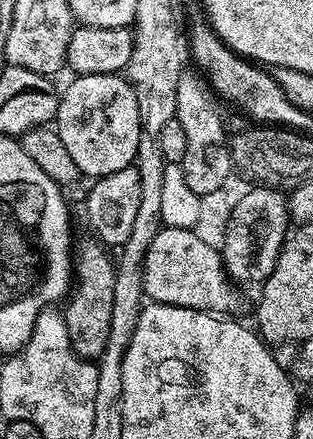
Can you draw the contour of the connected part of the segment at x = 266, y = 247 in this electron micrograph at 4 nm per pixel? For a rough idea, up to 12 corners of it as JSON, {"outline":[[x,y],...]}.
{"outline":[[251,187],[231,209],[223,265],[267,280],[289,236],[287,197]]}

